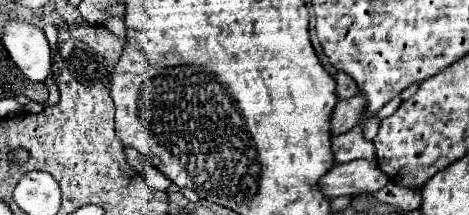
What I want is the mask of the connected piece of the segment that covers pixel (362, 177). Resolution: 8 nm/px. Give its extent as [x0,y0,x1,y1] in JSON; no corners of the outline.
[318,160,390,198]

